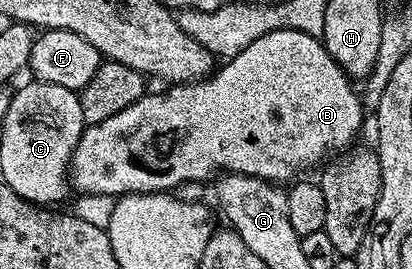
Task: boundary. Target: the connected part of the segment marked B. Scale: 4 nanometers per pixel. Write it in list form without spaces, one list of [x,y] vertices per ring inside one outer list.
[[[275,29],[262,35],[262,39],[254,39],[254,43],[250,43],[250,47],[246,47],[246,51],[238,51],[238,55],[227,58],[221,65],[224,66],[221,69],[219,66],[215,72],[202,81],[193,81],[186,85],[172,85],[165,88],[168,89],[165,93],[149,92],[147,95],[139,97],[130,107],[118,111],[118,115],[110,115],[110,119],[102,119],[102,123],[87,126],[78,141],[78,147],[74,147],[70,166],[71,188],[77,194],[106,195],[119,199],[125,193],[167,193],[174,191],[179,185],[187,181],[208,183],[221,171],[225,174],[250,175],[273,183],[288,183],[299,178],[303,174],[300,173],[303,169],[314,168],[313,170],[315,170],[325,160],[323,157],[327,155],[328,149],[344,151],[355,142],[352,141],[355,137],[357,140],[366,116],[361,94],[358,92],[357,86],[356,89],[352,86],[355,85],[353,78],[349,77],[342,67],[334,61],[320,37],[303,33],[297,29]]]

